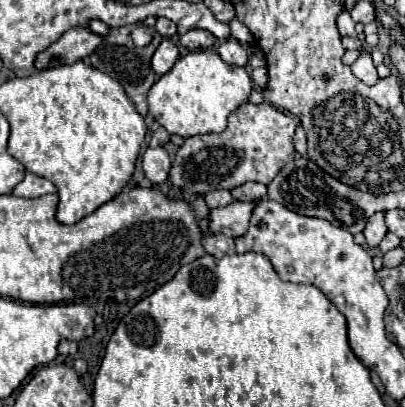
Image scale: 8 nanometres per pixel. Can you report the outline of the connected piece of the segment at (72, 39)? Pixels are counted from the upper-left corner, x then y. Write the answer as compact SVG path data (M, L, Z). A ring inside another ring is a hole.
M87 26L83 28L71 28L67 30L55 44L51 44L45 52L37 54L35 66L47 68L53 62L53 56L59 56L61 64L73 64L77 60L83 60L85 56L91 56L95 48L103 42L103 36L91 32Z

